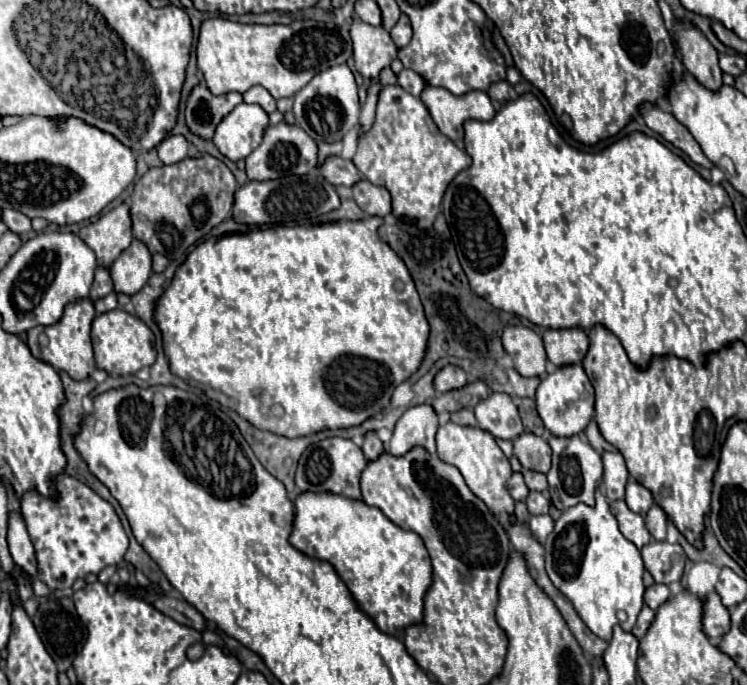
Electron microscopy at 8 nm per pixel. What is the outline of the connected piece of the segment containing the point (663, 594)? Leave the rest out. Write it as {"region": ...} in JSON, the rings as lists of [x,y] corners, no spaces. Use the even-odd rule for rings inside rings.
{"region":[[[653,584],[645,590],[645,604],[653,610],[657,610],[667,598],[669,598],[669,588],[665,584]]]}

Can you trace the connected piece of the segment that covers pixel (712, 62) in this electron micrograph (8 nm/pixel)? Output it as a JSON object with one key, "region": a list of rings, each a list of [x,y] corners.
{"region":[[[673,22],[671,36],[681,52],[685,68],[703,82],[709,90],[717,90],[721,82],[721,70],[717,62],[717,50],[701,34],[701,30],[689,22]]]}

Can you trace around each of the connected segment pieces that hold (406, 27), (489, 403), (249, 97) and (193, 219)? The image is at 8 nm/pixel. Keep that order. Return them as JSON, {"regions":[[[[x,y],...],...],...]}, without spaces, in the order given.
{"regions":[[[[403,14],[403,16],[399,18],[399,22],[391,28],[389,34],[391,34],[393,42],[395,42],[399,48],[407,46],[407,42],[409,42],[411,36],[413,36],[413,32],[411,32],[411,24],[409,24],[409,18]]],[[[493,392],[489,398],[475,406],[475,416],[479,428],[491,432],[495,438],[513,440],[523,434],[523,424],[509,394]]],[[[253,86],[253,88],[249,88],[249,90],[243,94],[243,100],[245,100],[245,102],[251,102],[251,104],[259,104],[267,114],[275,112],[275,98],[273,98],[263,86]]],[[[211,154],[199,158],[183,158],[177,164],[147,170],[131,194],[133,236],[147,242],[151,252],[161,252],[167,258],[183,258],[213,226],[229,218],[237,180],[231,170]]]]}

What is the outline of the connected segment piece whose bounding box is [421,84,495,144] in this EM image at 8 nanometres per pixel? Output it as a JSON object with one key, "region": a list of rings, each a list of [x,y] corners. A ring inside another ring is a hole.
{"region":[[[427,84],[421,92],[421,100],[429,108],[437,128],[457,144],[461,144],[463,140],[465,120],[471,120],[471,118],[491,120],[495,116],[491,98],[487,96],[487,92],[481,92],[481,90],[471,90],[463,96],[455,96],[449,90]]]}

